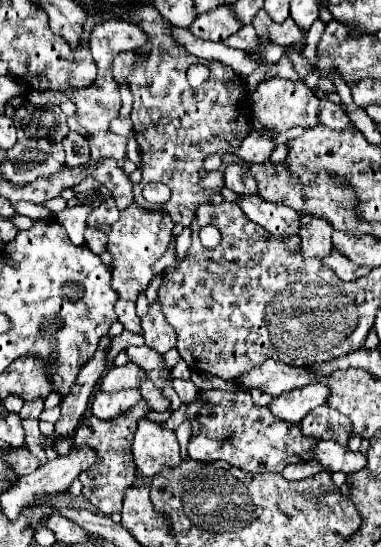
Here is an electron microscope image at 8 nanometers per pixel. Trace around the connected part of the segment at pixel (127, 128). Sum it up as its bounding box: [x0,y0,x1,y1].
[110,118,134,137]

